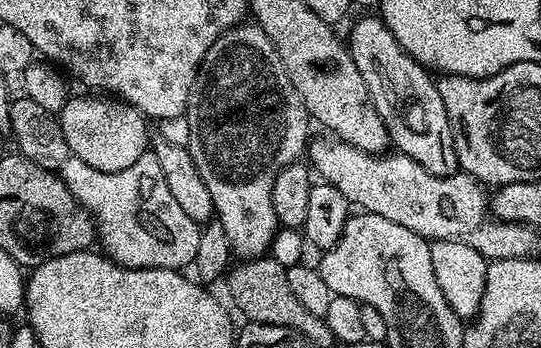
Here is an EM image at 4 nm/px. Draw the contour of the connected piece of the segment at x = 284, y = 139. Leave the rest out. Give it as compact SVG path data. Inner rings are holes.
M243 22L237 28L229 28L208 50L208 54L202 60L202 66L198 74L198 79L194 82L194 90L190 93L190 103L188 105L188 119L190 122L190 142L189 149L192 158L196 162L196 170L200 170L200 178L204 178L204 186L208 186L208 194L212 194L214 203L214 213L216 222L224 226L224 234L228 234L231 253L243 261L257 260L265 257L271 251L276 233L280 225L276 218L276 210L272 200L272 186L280 174L290 164L299 159L298 156L307 151L308 135L306 136L306 120L308 113L302 104L301 98L292 86L288 74L282 65L282 59L279 58L278 52L274 49L274 43L262 33L262 29L254 22Z

